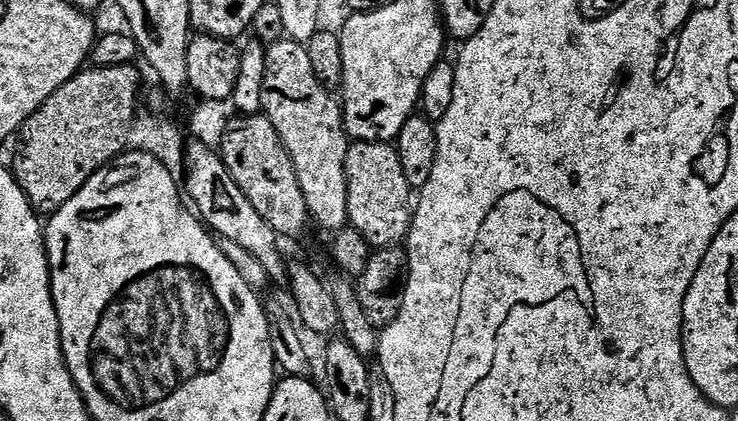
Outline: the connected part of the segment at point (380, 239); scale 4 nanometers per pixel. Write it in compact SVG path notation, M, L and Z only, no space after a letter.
M361 140L349 143L348 157L346 158L346 178L348 179L348 222L351 227L355 228L357 232L361 232L364 240L373 249L391 248L399 245L401 241L407 237L408 229L412 226L413 209L410 207L410 200L408 204L408 194L410 194L410 187L406 180L406 175L402 170L402 162L400 161L397 149L391 143L379 144L378 142L362 142Z

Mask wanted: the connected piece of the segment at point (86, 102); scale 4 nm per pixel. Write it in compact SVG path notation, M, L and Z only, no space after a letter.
M123 64L98 68L85 67L66 86L54 90L50 98L39 110L24 123L18 133L20 145L16 148L16 166L14 173L17 183L25 195L28 196L32 207L40 214L57 212L99 168L107 168L129 147L128 136L131 133L132 123L138 115L136 103L140 100L140 72L139 67Z

